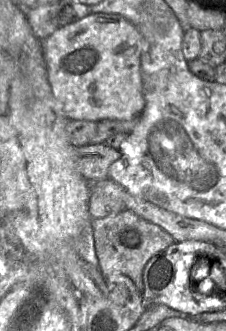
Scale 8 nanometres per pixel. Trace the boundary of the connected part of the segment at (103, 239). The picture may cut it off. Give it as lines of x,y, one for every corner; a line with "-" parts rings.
129,209
104,218
92,219
92,228
99,268
105,278
115,273
141,278
146,263
155,254
176,242
164,229

